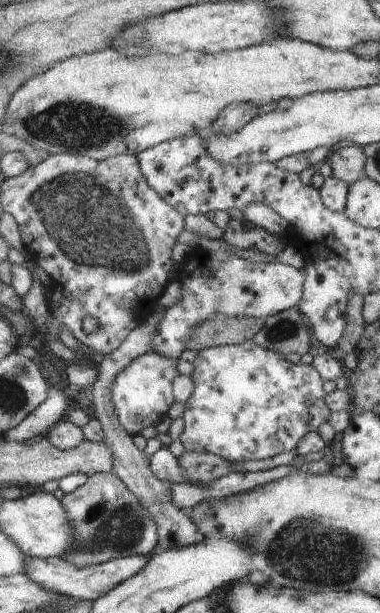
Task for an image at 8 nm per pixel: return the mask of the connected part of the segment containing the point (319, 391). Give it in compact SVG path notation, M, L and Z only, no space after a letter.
M253 340L232 346L209 346L199 353L191 376L195 391L185 403L182 416L185 418L185 432L179 440L186 452L214 453L236 463L270 459L274 455L294 451L302 437L317 431L333 412L328 407L329 393L324 389L325 380L313 365L292 364L282 353L265 349Z

